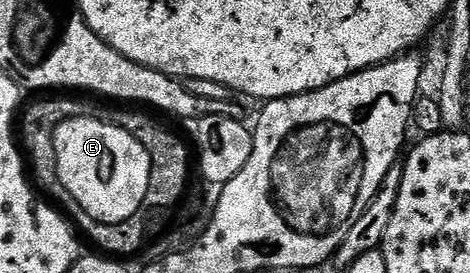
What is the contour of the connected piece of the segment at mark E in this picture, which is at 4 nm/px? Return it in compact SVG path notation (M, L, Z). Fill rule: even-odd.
M89 114L71 118L55 130L55 158L61 185L69 191L74 204L83 206L83 210L91 214L91 218L95 218L98 224L118 224L142 211L153 163L149 157L149 149L134 136L117 124L96 120Z

